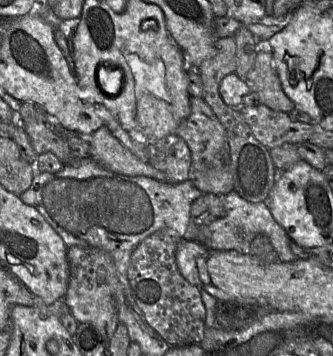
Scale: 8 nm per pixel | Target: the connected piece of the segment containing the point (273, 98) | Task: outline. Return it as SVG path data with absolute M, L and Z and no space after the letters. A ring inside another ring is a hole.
M261 48L256 54L246 82L252 91L258 94L261 104L279 112L290 112L295 104L282 88L271 51L268 48Z

